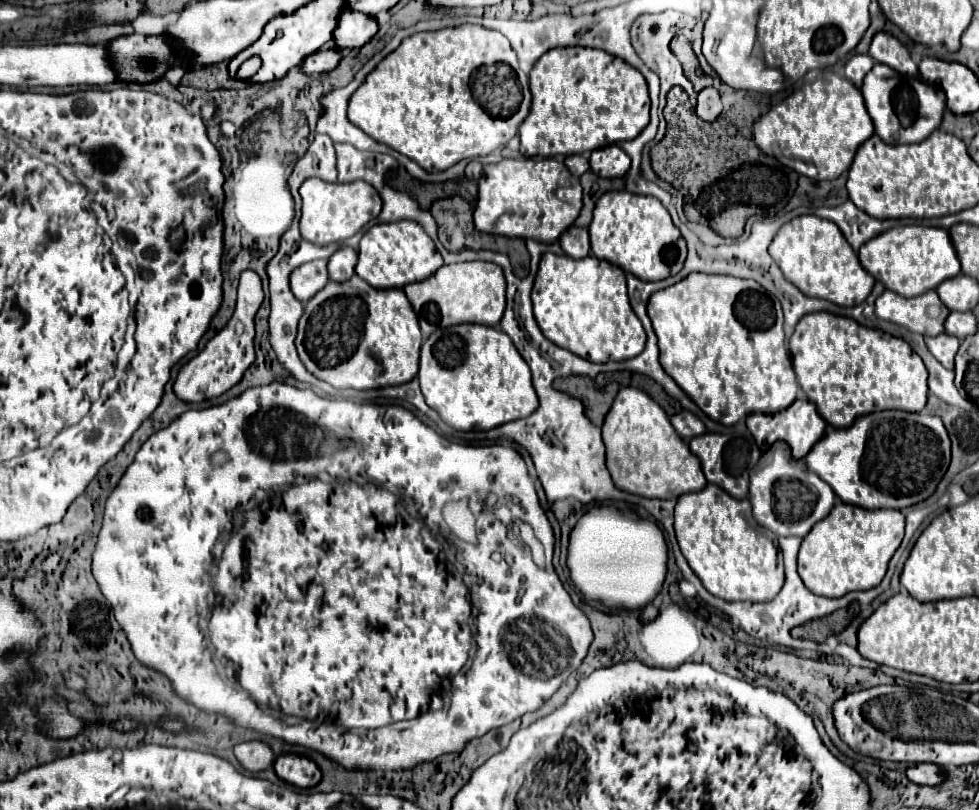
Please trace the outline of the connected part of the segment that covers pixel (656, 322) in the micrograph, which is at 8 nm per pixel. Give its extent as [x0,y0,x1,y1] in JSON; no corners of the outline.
[649,273,797,425]

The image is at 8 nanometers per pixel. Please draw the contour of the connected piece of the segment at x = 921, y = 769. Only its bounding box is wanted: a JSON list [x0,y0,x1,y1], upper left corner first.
[907,763,943,785]

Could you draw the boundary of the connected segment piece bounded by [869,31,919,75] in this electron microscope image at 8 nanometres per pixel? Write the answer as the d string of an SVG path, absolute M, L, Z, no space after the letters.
M885 31L875 33L875 37L871 41L871 47L869 47L869 55L875 61L879 61L883 65L889 65L891 69L899 71L901 75L919 75L917 65L911 61L909 51L891 33L885 33Z

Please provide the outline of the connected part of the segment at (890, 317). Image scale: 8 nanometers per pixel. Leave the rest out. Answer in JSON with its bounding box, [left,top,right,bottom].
[875,291,949,337]

